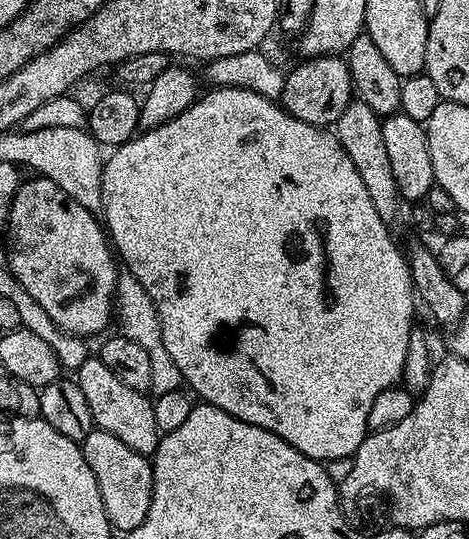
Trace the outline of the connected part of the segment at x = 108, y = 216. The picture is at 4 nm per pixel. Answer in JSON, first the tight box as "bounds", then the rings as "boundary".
{"bounds":[101,86,415,464],"boundary":[[[223,86],[220,88],[210,89],[210,94],[202,93],[197,101],[192,102],[179,116],[175,116],[167,124],[162,126],[153,126],[149,131],[138,133],[136,136],[116,147],[112,151],[113,154],[104,159],[103,173],[101,176],[101,210],[103,211],[103,225],[111,239],[111,245],[115,251],[116,257],[123,263],[124,269],[135,276],[135,280],[139,280],[139,284],[143,284],[143,288],[147,292],[147,296],[151,296],[151,300],[155,304],[155,308],[159,312],[159,320],[161,321],[161,331],[163,332],[163,344],[167,344],[167,352],[171,352],[171,360],[175,360],[175,364],[179,364],[179,372],[186,387],[190,386],[195,393],[198,394],[202,403],[214,406],[215,408],[223,408],[223,412],[227,412],[231,416],[235,416],[239,420],[243,420],[247,424],[255,424],[259,428],[263,428],[267,432],[275,432],[275,436],[279,436],[283,440],[287,440],[287,444],[291,444],[299,452],[303,452],[303,456],[314,458],[315,461],[322,464],[330,464],[336,458],[345,458],[344,460],[352,459],[357,453],[359,444],[365,439],[369,426],[369,413],[373,410],[373,405],[377,402],[377,397],[384,390],[389,390],[393,385],[402,381],[405,373],[405,361],[407,360],[407,344],[411,332],[415,328],[413,322],[413,302],[415,303],[415,291],[413,288],[413,278],[409,275],[409,264],[403,250],[393,243],[393,238],[389,235],[390,227],[379,216],[379,212],[375,212],[375,204],[371,204],[371,196],[367,196],[367,188],[363,184],[363,180],[359,176],[359,172],[355,172],[355,164],[351,164],[351,156],[347,156],[347,152],[343,152],[343,148],[339,144],[336,133],[330,132],[328,129],[312,126],[311,124],[303,124],[303,120],[295,120],[295,116],[283,109],[274,99],[267,96],[259,96],[259,92],[251,92],[243,88],[235,88],[234,86]]]}

